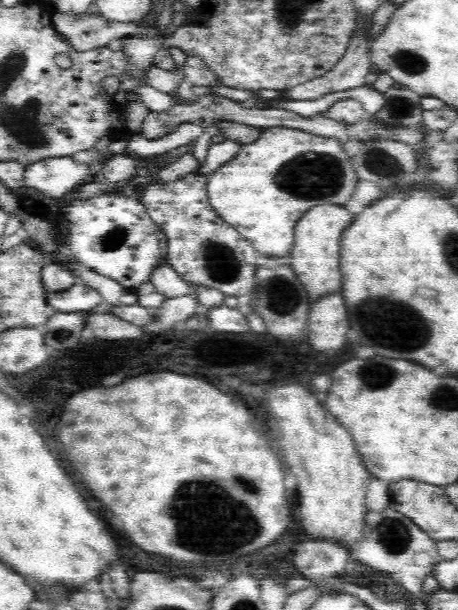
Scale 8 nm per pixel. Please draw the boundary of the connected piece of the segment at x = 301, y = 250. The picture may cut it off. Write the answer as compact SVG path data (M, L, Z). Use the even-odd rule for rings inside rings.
M322 204L307 209L294 226L294 243L288 253L290 265L302 282L310 303L328 293L340 292L343 285L340 253L342 233L354 219L344 205Z

